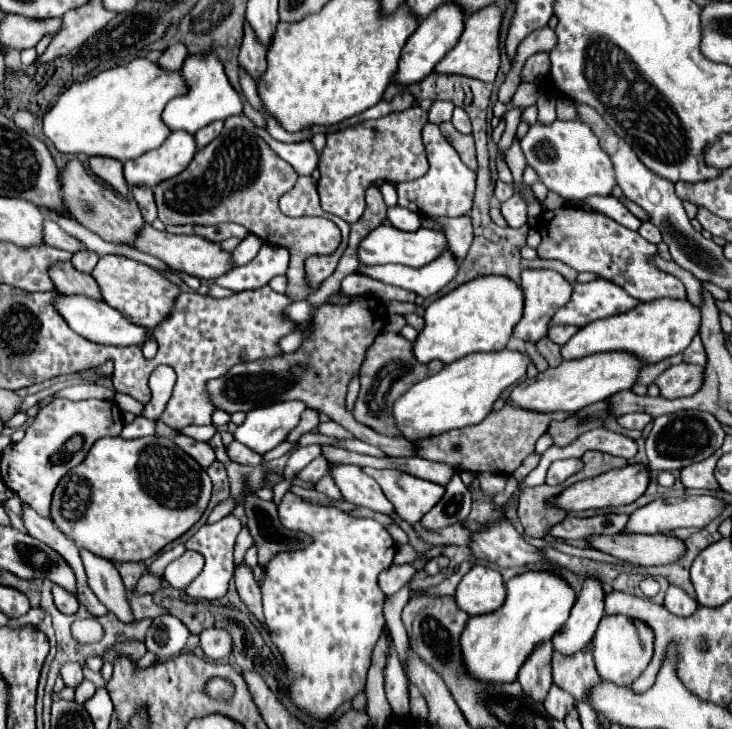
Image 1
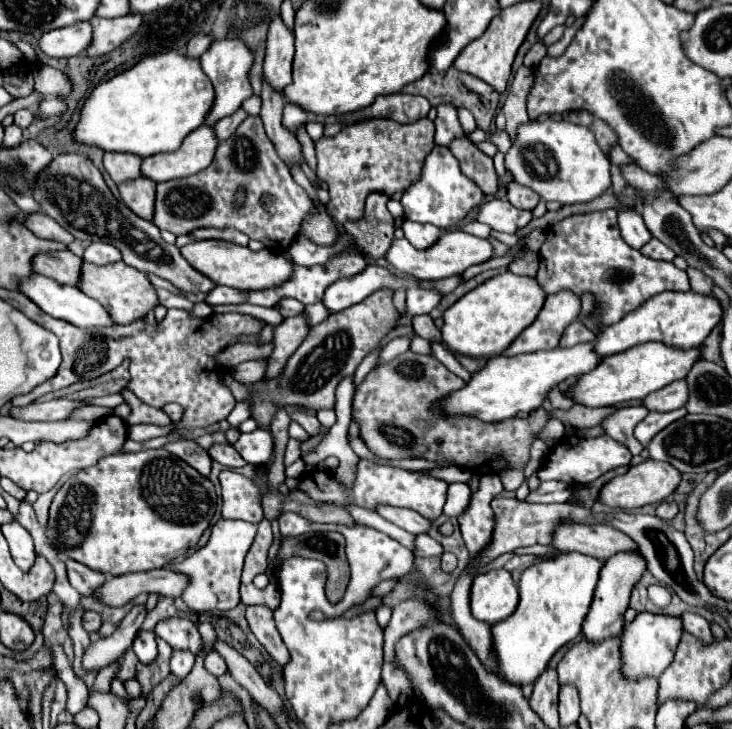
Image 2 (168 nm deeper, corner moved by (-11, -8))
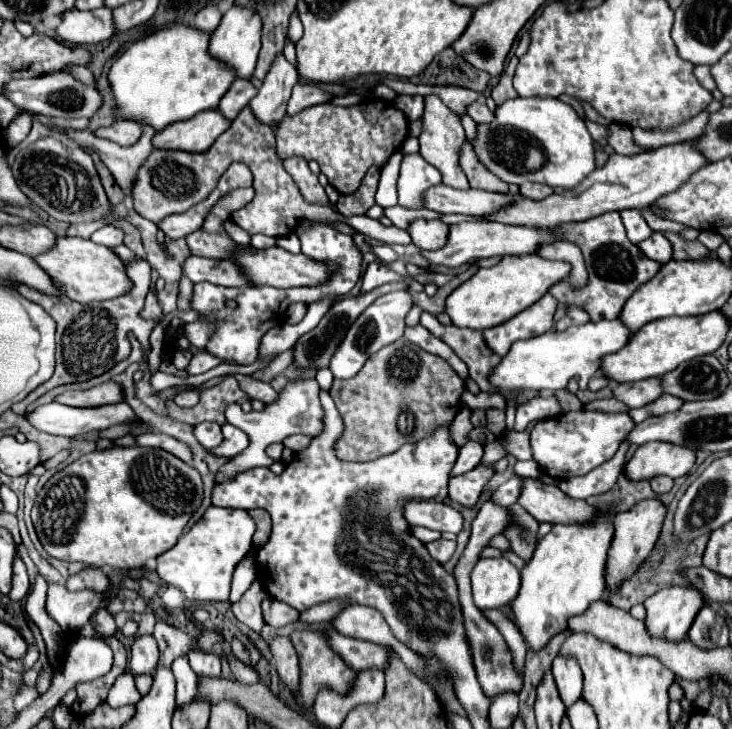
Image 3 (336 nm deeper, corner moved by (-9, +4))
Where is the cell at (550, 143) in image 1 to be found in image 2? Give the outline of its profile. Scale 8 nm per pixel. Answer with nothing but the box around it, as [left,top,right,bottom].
[505,120,611,204]

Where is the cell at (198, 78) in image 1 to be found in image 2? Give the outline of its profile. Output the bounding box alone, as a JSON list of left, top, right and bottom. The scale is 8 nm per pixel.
[199,40,253,126]

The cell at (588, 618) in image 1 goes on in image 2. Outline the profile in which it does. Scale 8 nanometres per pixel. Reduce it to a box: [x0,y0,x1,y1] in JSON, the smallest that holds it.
[581,552,645,642]

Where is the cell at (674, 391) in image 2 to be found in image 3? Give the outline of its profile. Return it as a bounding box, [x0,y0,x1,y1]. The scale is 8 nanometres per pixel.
[613,378,661,408]

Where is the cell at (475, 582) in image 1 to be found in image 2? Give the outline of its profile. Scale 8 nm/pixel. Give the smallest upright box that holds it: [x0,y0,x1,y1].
[471,568,517,624]

